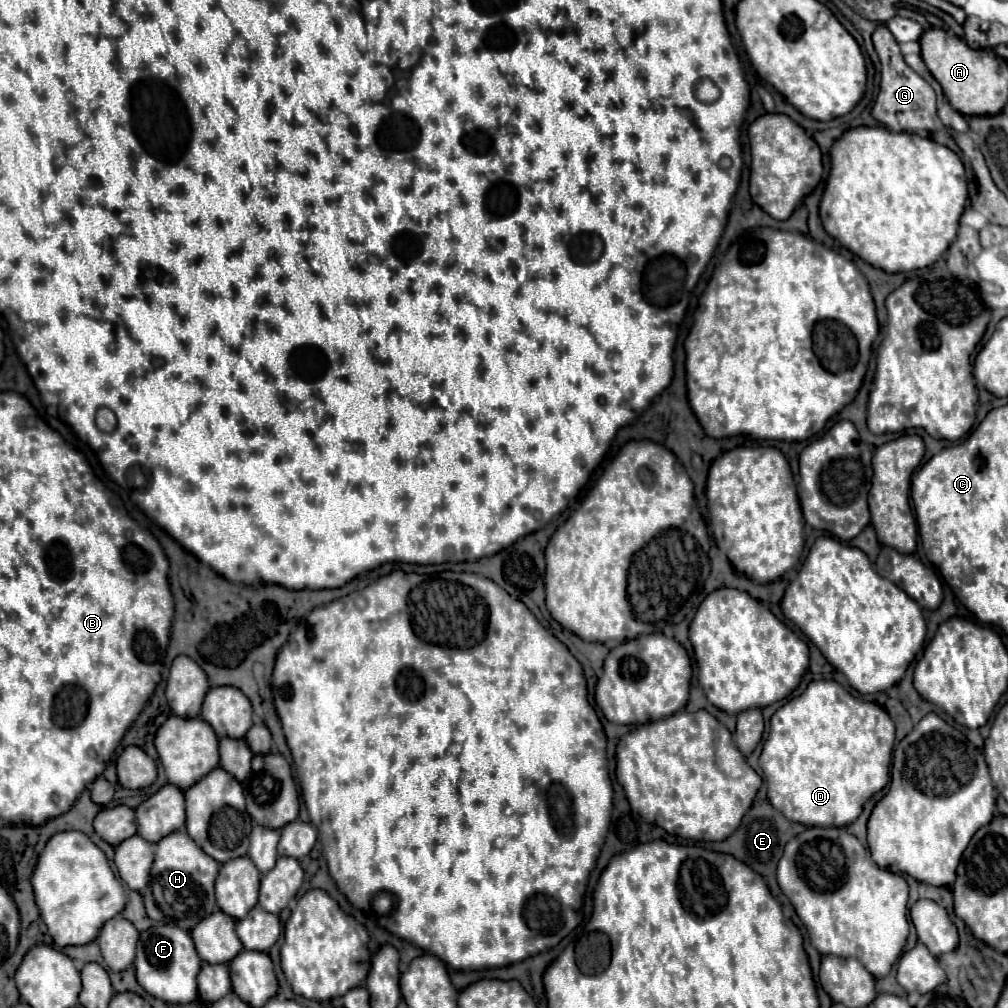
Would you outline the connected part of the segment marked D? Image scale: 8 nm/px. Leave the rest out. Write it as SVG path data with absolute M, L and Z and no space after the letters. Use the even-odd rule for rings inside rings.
M813 680L803 694L785 702L773 716L763 744L759 766L767 778L767 798L785 818L805 826L847 826L859 814L867 798L889 782L895 726L887 710L861 700L835 680Z

